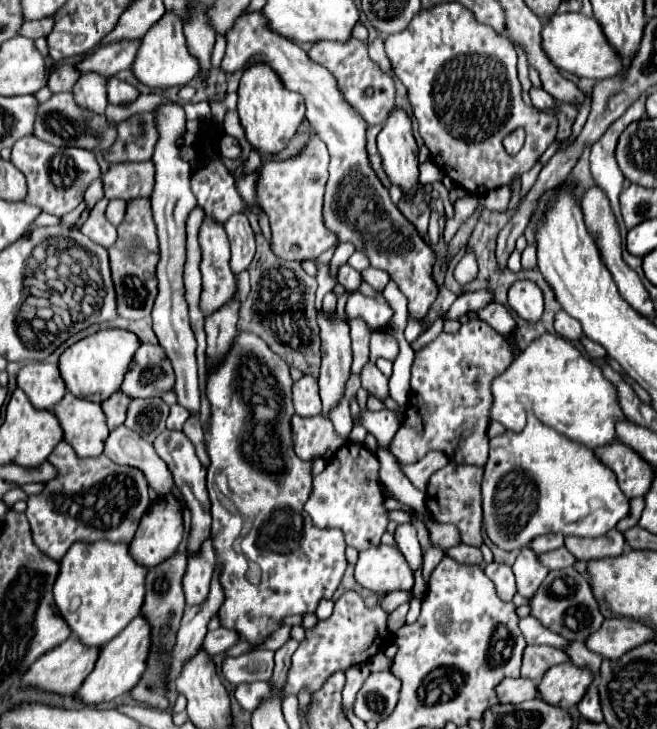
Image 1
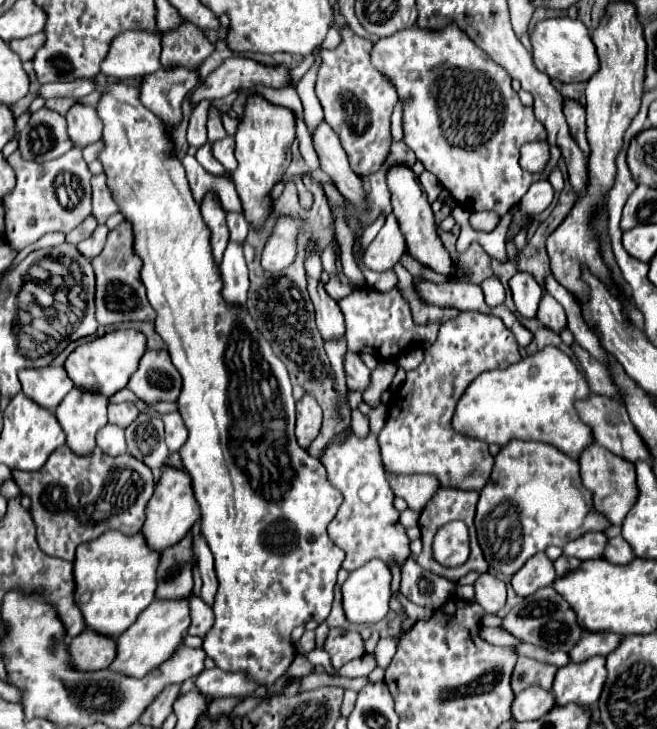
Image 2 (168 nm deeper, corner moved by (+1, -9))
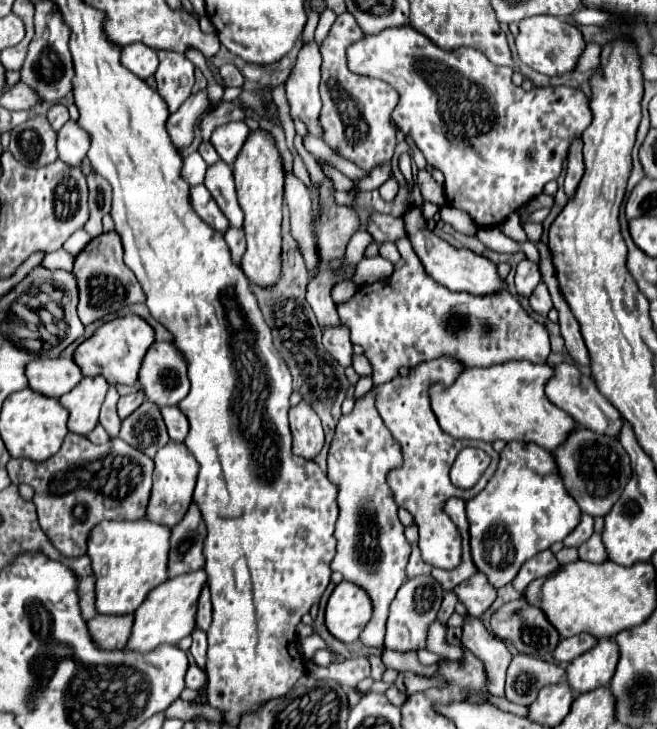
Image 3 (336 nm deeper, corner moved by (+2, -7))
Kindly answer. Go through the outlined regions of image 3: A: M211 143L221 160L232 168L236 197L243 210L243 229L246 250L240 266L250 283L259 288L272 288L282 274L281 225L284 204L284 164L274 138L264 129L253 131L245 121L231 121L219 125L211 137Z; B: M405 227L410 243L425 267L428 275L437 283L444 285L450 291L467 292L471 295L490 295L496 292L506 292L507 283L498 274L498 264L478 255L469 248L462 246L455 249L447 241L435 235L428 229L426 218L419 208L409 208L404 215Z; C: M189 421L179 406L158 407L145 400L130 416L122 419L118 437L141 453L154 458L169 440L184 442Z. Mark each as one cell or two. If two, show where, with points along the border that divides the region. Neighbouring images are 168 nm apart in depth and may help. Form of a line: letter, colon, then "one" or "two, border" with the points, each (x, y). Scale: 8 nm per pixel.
A: two, border (252, 130), (237, 153), (232, 168)
B: one
C: two, border (160, 408), (160, 414), (170, 439)

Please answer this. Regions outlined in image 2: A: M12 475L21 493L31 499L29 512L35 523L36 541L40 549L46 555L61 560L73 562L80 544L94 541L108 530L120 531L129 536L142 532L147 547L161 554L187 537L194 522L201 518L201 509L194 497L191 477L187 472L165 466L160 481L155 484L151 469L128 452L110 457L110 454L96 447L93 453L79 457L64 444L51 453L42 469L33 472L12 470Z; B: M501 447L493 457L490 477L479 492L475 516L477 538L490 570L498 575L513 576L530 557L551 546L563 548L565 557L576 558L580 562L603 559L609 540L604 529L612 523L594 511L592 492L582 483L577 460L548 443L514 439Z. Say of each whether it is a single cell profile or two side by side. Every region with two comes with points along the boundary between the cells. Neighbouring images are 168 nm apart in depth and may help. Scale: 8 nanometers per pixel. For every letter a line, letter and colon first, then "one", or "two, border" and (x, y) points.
A: two, border (155, 484), (144, 509), (141, 531)
B: two, border (603, 532), (589, 530), (581, 536), (570, 540), (563, 548)

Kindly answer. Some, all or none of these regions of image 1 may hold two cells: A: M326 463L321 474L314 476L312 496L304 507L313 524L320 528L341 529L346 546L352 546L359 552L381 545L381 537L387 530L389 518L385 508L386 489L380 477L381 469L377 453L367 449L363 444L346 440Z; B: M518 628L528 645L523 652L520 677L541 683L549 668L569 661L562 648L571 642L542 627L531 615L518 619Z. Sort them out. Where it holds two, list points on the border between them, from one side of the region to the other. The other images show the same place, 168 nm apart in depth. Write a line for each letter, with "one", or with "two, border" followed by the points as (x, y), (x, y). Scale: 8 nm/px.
A: one
B: two, border (528, 645), (546, 644), (561, 649)

